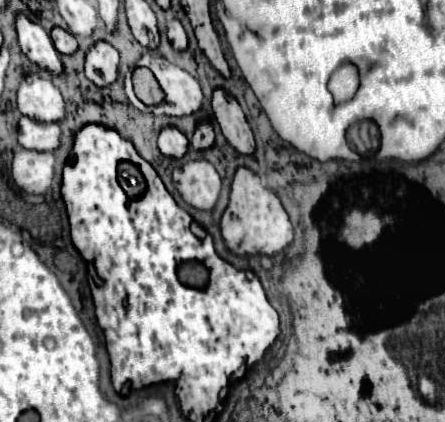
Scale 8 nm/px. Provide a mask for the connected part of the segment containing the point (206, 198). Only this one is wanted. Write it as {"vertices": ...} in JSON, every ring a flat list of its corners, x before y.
{"vertices":[[187,161,173,171,173,185,185,203,211,211,221,193,221,177,209,161]]}

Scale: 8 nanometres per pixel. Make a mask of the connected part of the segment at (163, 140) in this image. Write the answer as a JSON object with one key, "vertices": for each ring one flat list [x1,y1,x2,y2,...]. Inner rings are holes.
{"vertices":[[165,127,161,131,161,135,159,135,159,151,165,157,181,159,187,153,187,147,189,147,189,141,187,141,187,137,179,129]]}

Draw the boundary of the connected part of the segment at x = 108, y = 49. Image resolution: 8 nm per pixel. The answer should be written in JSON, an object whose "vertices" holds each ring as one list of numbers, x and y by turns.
{"vertices":[[95,43,93,49,89,49,85,59,85,75,89,81,93,81,97,87,105,87,115,83,119,75,119,53,109,43]]}

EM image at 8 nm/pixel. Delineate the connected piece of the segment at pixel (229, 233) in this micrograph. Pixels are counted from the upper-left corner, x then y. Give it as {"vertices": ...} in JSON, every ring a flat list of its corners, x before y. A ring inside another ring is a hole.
{"vertices":[[239,167,235,173,231,201,221,219,221,237,225,241,225,247,233,255,241,255,241,257,245,255,275,257,279,251,283,251,293,243,293,227,279,197,267,191,251,169]]}

